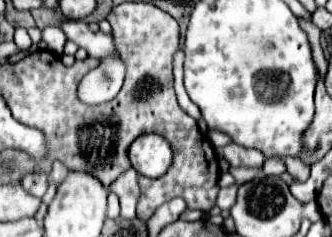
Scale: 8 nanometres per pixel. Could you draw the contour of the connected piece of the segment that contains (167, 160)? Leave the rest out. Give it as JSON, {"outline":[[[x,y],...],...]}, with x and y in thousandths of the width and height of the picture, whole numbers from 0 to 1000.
{"outline":[[[422,570],[386,629],[398,705],[434,747],[494,738],[518,688],[518,629],[482,570]]]}

